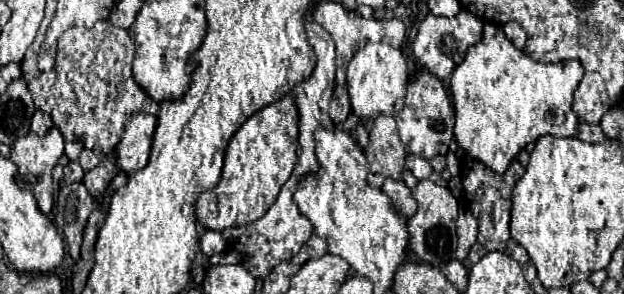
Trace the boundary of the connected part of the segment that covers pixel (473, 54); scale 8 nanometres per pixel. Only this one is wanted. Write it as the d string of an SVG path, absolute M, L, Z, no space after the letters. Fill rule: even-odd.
M485 25L481 41L467 49L451 75L455 139L473 159L495 173L503 173L517 153L539 137L577 135L579 121L571 111L571 101L581 77L579 61L537 63L513 47L499 27Z

